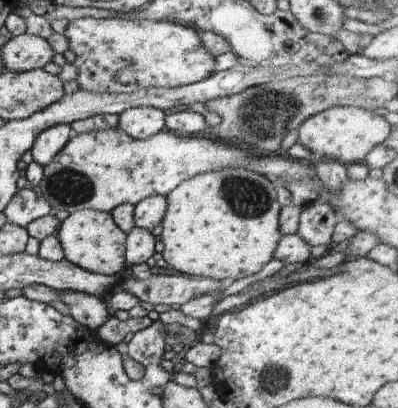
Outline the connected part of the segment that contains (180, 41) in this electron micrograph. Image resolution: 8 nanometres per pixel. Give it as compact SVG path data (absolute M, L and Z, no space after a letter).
M79 18L69 22L64 35L75 54L73 65L78 69L77 82L82 90L103 94L129 94L139 89L175 88L206 79L214 73L216 57L201 45L200 32L168 20L148 18Z

